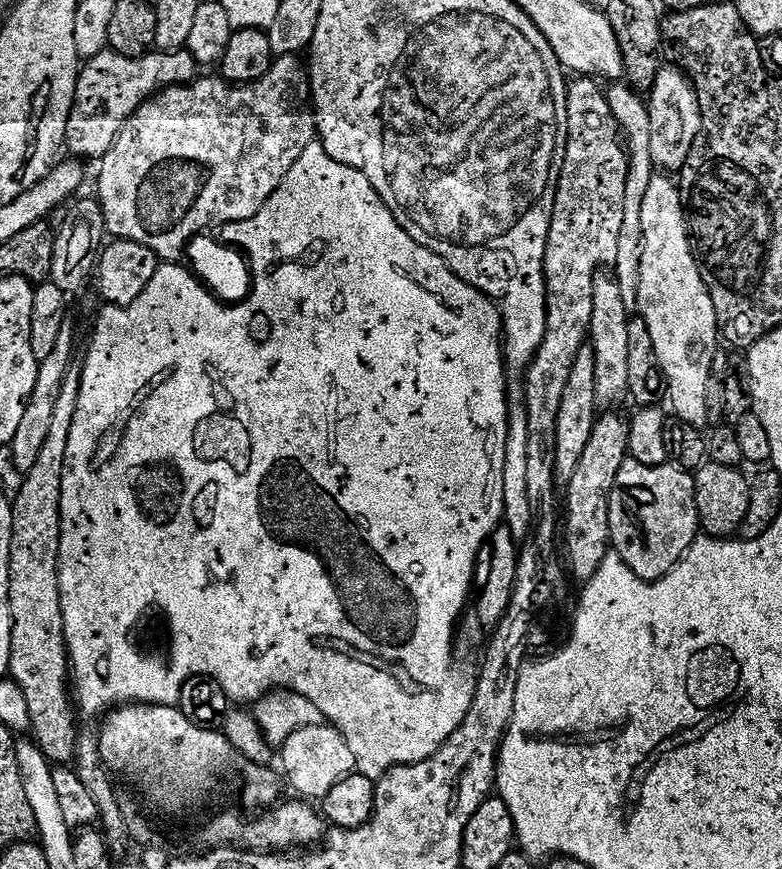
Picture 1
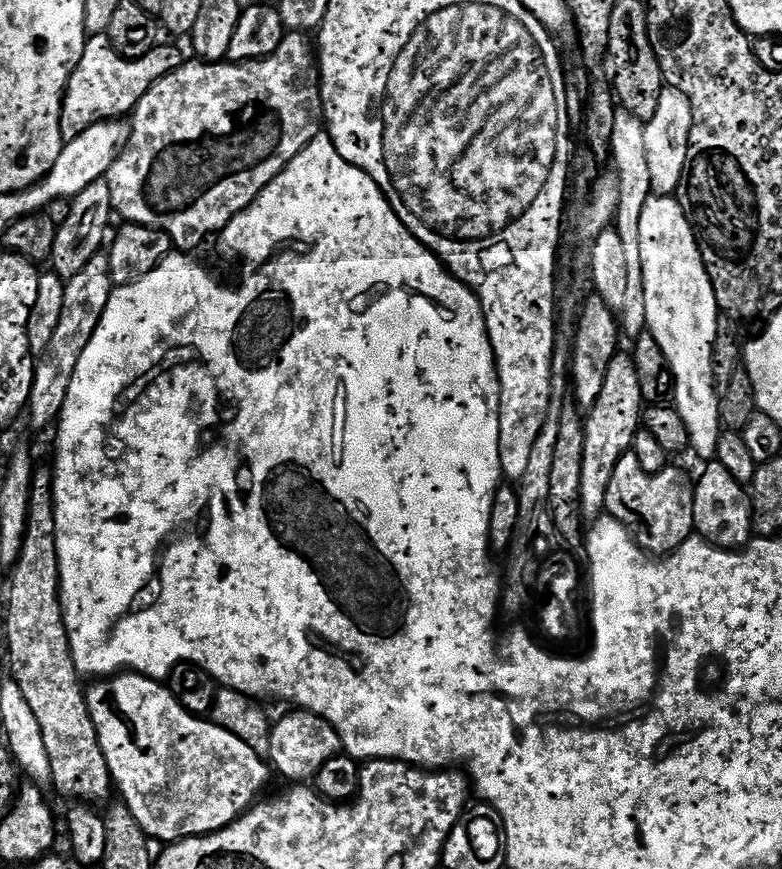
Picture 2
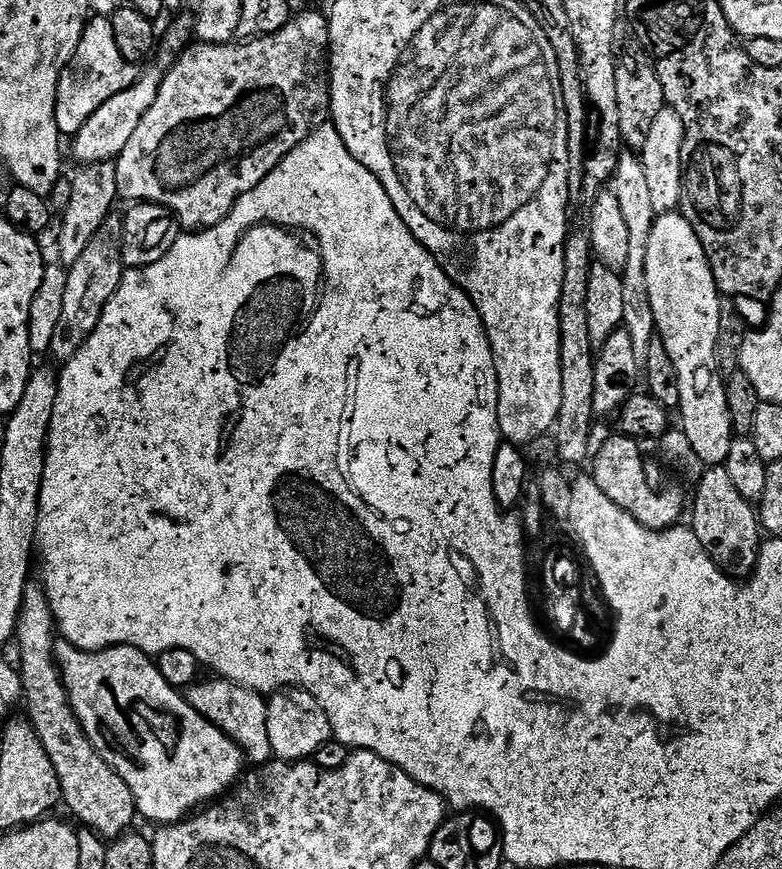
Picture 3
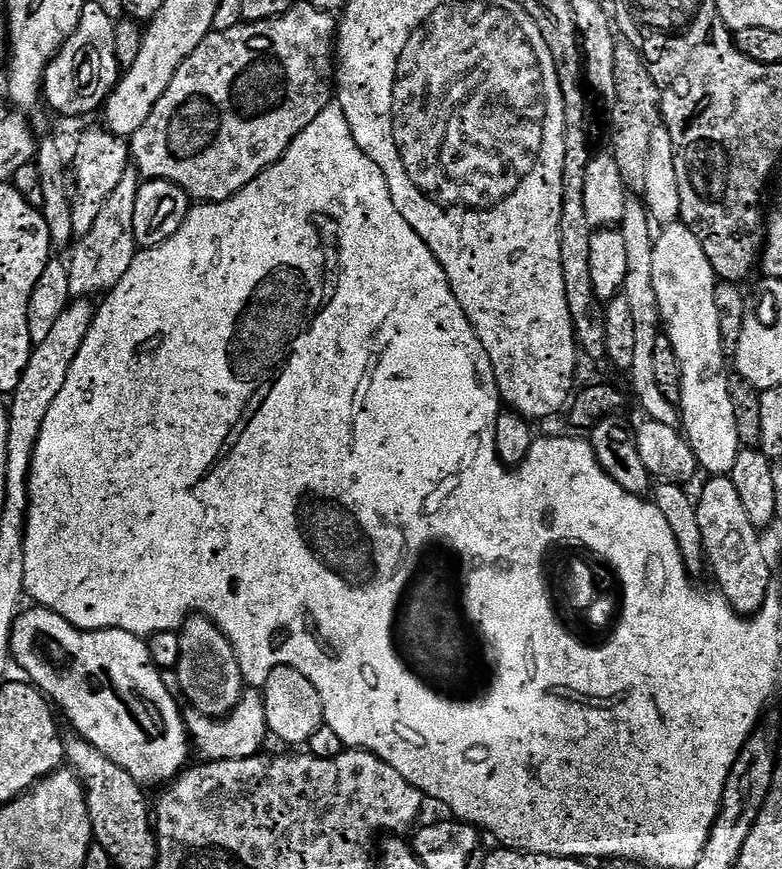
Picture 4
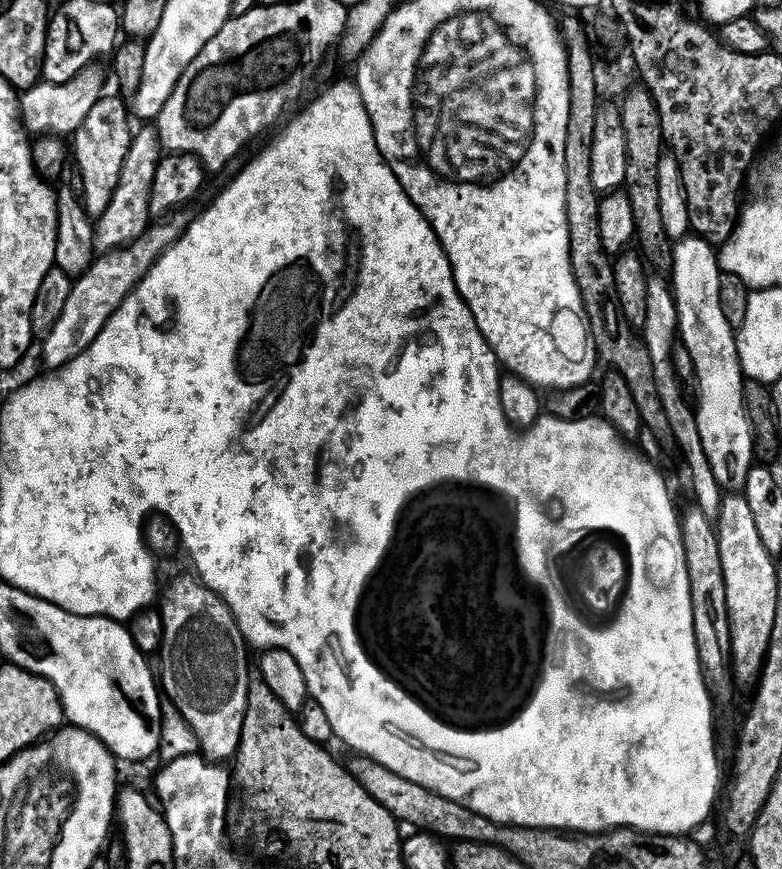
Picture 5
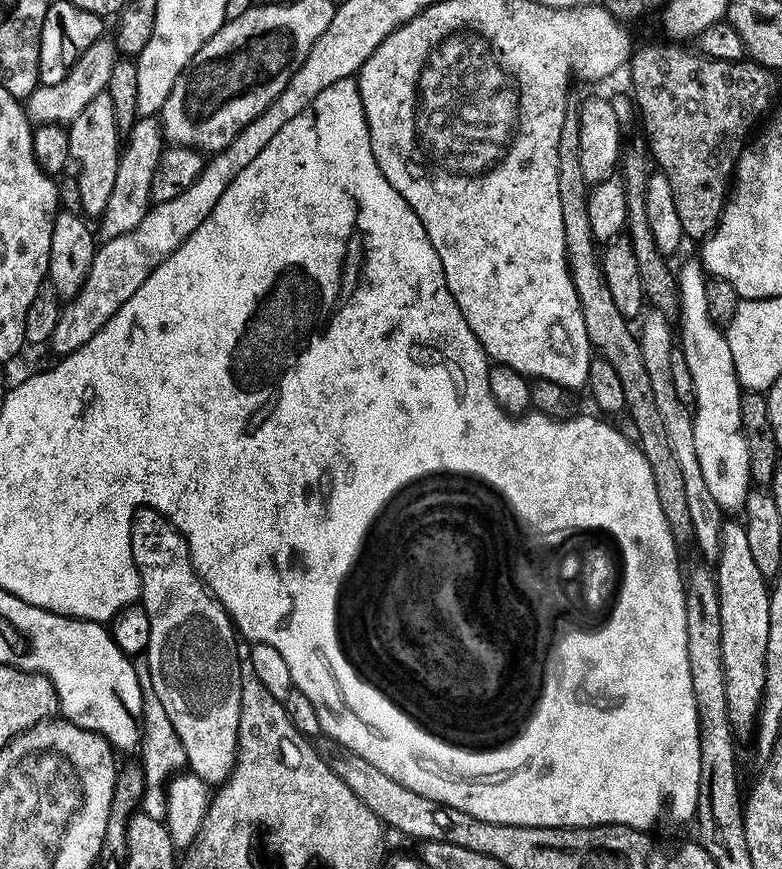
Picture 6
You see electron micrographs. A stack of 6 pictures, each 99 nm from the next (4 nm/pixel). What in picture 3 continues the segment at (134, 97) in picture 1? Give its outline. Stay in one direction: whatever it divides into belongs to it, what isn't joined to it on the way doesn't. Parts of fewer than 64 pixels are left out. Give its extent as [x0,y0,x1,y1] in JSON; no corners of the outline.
[56,15,141,138]

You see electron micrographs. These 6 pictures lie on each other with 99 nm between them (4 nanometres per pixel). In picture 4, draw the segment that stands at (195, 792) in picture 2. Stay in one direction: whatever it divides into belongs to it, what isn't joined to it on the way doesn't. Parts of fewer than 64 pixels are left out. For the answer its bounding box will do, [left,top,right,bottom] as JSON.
[10,606,190,786]

